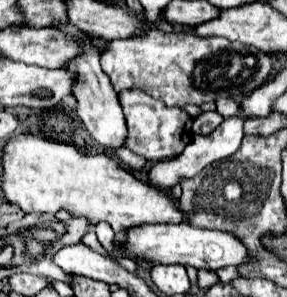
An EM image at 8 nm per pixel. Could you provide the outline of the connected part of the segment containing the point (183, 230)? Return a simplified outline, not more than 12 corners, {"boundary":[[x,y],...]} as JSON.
{"boundary":[[145,224],[121,250],[205,270],[251,262],[231,232]]}

